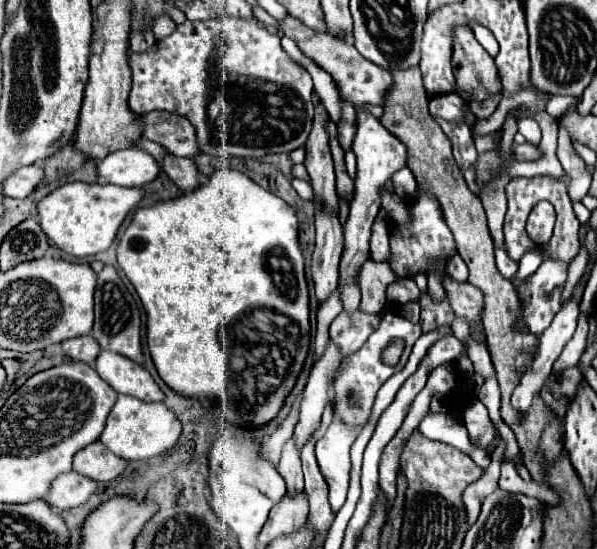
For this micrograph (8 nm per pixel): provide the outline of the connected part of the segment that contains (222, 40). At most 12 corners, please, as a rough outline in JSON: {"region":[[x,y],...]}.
{"region":[[185,20],[129,54],[129,108],[203,152],[305,146],[313,80],[257,20]]}

